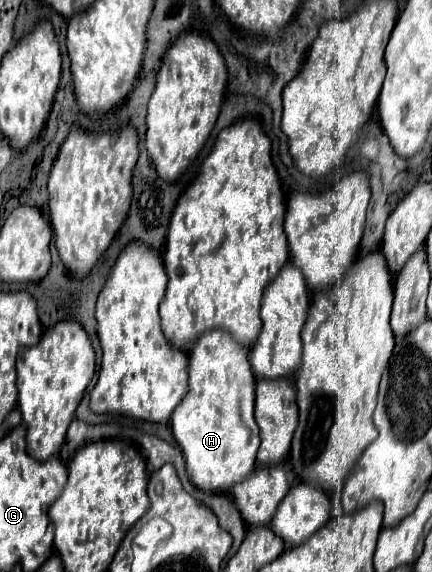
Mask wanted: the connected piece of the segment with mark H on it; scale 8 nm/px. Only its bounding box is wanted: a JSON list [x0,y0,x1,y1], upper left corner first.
[171,331,259,491]

